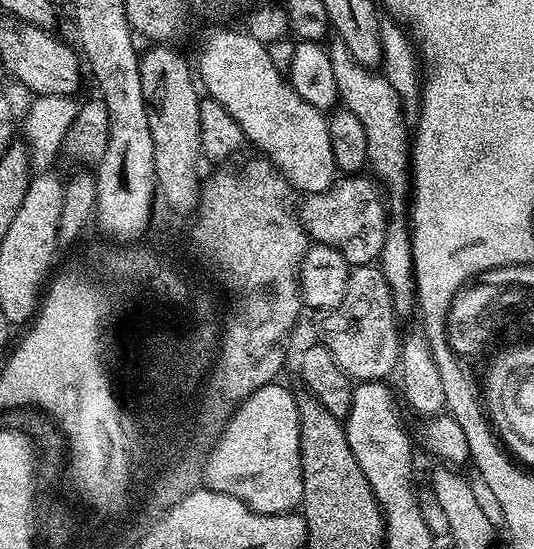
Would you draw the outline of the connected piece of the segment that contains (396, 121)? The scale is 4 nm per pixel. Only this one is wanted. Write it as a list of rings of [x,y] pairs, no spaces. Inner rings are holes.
[[[331,40],[328,52],[332,59],[339,102],[345,109],[352,111],[352,115],[356,115],[360,123],[364,123],[366,160],[368,169],[371,169],[369,172],[377,178],[385,192],[387,189],[394,197],[402,197],[405,193],[407,196],[408,186],[412,181],[412,129],[411,126],[406,126],[404,102],[381,72],[356,63],[342,41]]]

